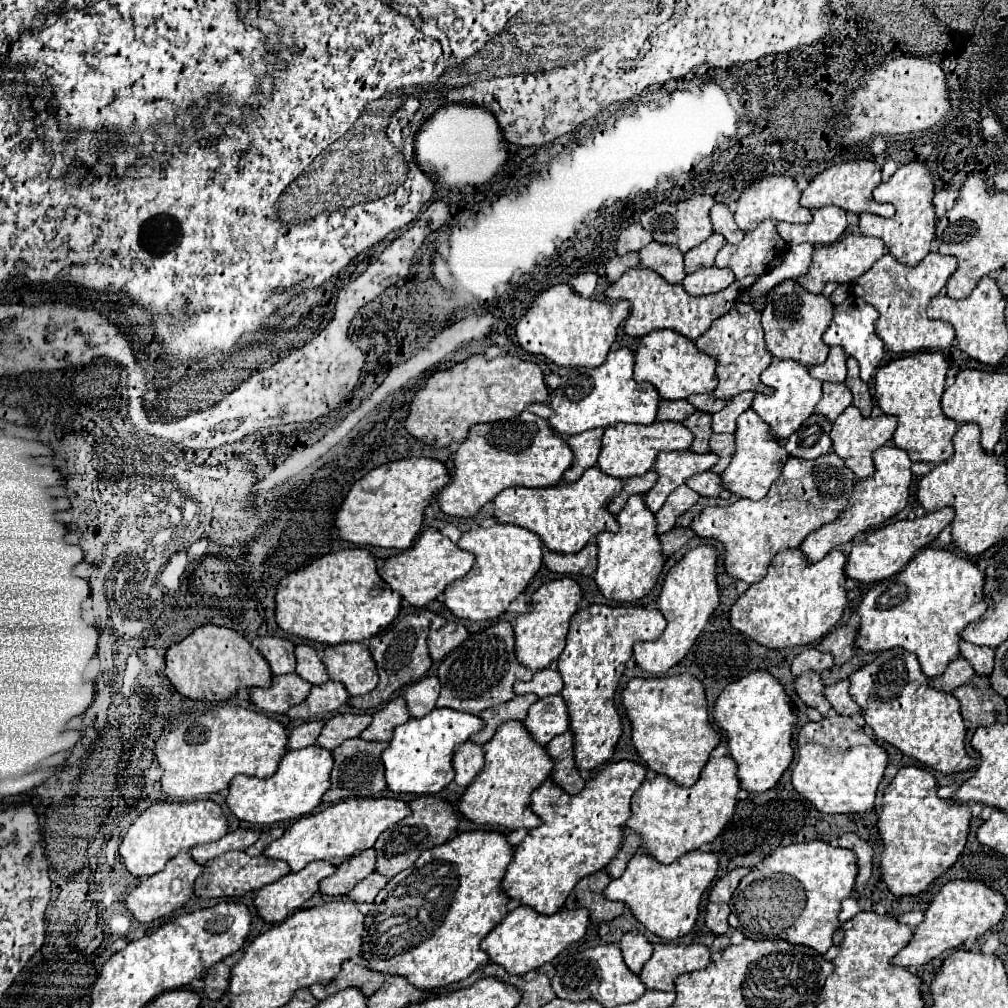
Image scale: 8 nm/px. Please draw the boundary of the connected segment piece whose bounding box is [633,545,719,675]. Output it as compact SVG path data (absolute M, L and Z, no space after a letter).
M699 545L687 551L677 561L677 565L669 569L669 573L663 579L661 593L657 597L657 609L667 619L667 627L659 635L659 639L633 645L633 659L641 669L649 671L651 675L661 675L687 655L687 651L699 637L701 629L705 627L705 623L709 621L709 617L719 605L719 591L715 583L715 563L717 563L715 547Z

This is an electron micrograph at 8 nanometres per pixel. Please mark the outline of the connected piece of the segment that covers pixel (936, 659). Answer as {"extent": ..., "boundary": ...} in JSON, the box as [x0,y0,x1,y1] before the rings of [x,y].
{"extent":[855,549,985,677],"boundary":[[[923,549],[907,563],[907,567],[901,573],[877,583],[867,591],[867,595],[857,607],[857,615],[861,617],[861,621],[855,647],[867,653],[879,653],[879,651],[889,651],[893,647],[903,647],[917,655],[919,665],[927,677],[939,677],[949,665],[949,661],[959,657],[961,629],[971,621],[977,621],[985,613],[985,601],[981,589],[983,589],[983,573],[969,559],[957,557],[945,549]]]}

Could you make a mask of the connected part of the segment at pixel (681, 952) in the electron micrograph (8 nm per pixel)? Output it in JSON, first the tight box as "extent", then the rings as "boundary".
{"extent":[639,945,709,991],"boundary":[[[655,945],[651,959],[639,973],[639,979],[647,989],[673,991],[673,979],[677,975],[705,969],[709,961],[709,949],[703,945]]]}

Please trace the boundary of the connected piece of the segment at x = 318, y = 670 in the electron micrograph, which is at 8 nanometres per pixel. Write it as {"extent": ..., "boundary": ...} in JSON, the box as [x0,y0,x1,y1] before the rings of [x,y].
{"extent":[295,645,329,685],"boundary":[[[297,645],[295,647],[295,657],[297,657],[297,675],[305,679],[311,685],[321,685],[329,677],[325,673],[325,667],[321,665],[321,659],[317,657],[317,651],[309,645]]]}

